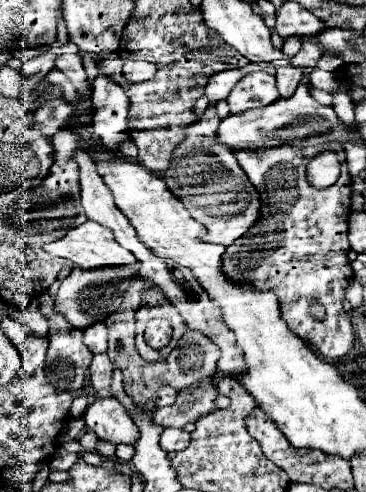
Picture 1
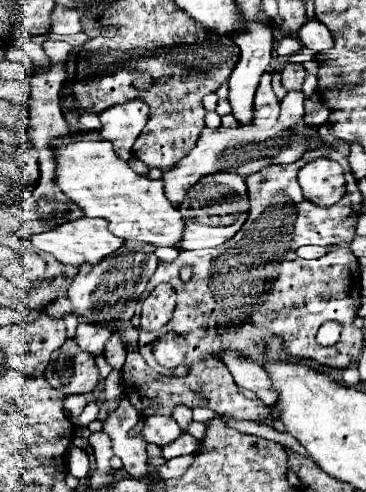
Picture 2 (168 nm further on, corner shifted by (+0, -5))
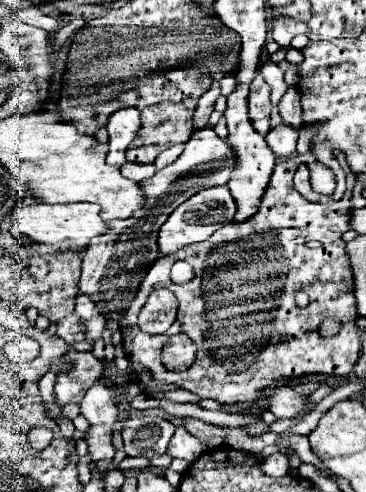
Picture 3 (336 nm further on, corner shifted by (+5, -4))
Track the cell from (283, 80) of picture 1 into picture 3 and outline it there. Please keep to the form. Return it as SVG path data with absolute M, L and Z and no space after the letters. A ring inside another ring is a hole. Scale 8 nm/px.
M280 124L278 128L274 128L266 134L266 144L276 154L276 158L292 156L296 152L296 140L298 140L296 128L290 128L284 124Z

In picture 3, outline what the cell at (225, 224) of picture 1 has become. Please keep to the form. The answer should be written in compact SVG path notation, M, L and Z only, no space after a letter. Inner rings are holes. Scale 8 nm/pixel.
M168 216L168 220L162 224L160 232L158 232L158 248L164 256L178 252L180 248L194 244L194 242L202 242L208 240L222 224L210 224L210 226L194 226L188 222L174 222L172 216Z

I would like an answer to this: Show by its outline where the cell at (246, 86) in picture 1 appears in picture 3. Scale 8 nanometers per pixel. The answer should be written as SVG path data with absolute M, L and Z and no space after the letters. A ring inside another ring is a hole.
M262 74L252 80L250 94L248 94L248 116L252 120L252 126L258 134L266 134L270 130L270 86L264 82Z

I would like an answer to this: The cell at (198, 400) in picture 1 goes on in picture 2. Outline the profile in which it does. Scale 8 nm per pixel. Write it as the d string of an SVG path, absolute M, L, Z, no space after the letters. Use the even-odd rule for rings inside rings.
M157 415L157 417L145 419L145 427L143 427L141 433L145 435L147 443L155 443L155 445L163 447L163 445L171 443L175 437L179 437L181 429L179 429L179 425L175 423L173 417Z

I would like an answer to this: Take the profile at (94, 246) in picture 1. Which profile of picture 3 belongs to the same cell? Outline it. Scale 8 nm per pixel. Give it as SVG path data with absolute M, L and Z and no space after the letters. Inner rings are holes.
M18 202L12 210L12 236L20 240L22 236L28 236L32 242L38 244L50 244L50 246L60 246L62 242L70 240L74 242L80 252L86 250L86 244L90 238L98 236L100 232L106 230L104 220L100 218L100 208L90 202L74 202L74 204L42 204L42 202Z

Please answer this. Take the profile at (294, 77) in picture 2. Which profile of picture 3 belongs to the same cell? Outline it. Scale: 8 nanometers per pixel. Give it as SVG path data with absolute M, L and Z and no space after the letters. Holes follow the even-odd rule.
M290 86L284 94L284 98L280 100L278 104L278 110L280 110L280 116L282 116L282 122L288 124L288 126L294 126L296 130L300 130L302 126L302 108L300 108L300 96L298 96L298 90L294 86Z

